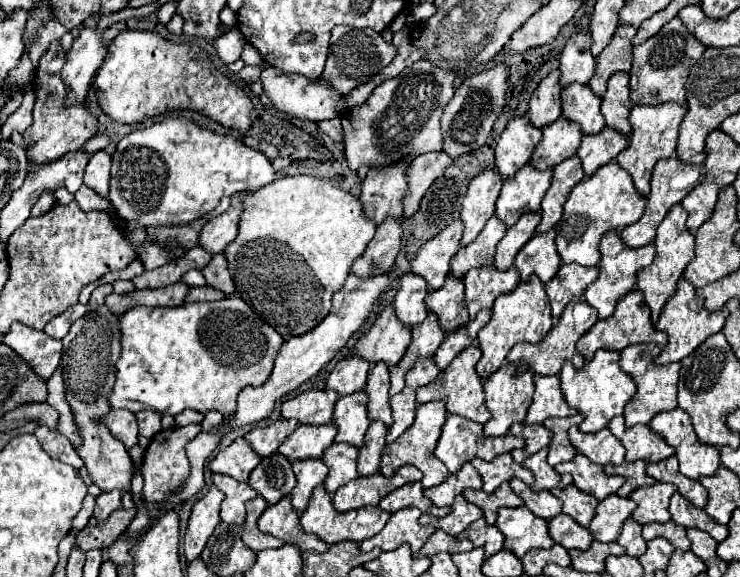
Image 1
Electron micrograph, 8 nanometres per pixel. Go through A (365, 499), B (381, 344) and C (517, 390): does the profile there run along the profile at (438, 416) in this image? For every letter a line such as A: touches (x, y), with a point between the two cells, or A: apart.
A: touches (401, 467)
B: apart
C: apart

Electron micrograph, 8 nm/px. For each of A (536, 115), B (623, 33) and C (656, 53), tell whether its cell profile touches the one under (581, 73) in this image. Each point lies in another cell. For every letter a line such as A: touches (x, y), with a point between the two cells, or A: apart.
A: touches (559, 78)
B: touches (594, 70)
C: apart

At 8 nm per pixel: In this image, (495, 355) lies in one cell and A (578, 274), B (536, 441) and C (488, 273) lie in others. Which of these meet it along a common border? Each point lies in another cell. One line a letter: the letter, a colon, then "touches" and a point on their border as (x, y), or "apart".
A: touches (549, 301)
B: apart
C: touches (504, 293)

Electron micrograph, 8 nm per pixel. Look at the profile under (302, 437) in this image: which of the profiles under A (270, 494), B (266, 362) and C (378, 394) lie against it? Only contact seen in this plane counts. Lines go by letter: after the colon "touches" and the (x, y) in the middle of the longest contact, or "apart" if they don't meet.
A: touches (285, 456)
B: apart
C: apart

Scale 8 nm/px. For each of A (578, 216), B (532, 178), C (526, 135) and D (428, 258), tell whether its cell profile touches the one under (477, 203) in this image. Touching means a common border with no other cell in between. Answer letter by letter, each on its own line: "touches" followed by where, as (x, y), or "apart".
A: apart
B: touches (498, 196)
C: touches (499, 173)
D: touches (462, 231)

